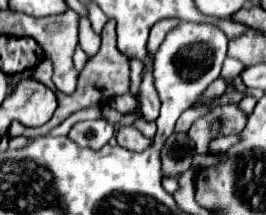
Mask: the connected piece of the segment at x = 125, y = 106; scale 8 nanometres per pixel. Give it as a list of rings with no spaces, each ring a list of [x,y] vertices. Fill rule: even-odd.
[[[122,95],[112,101],[112,107],[120,113],[130,113],[136,109],[136,99],[134,99],[134,95]]]

